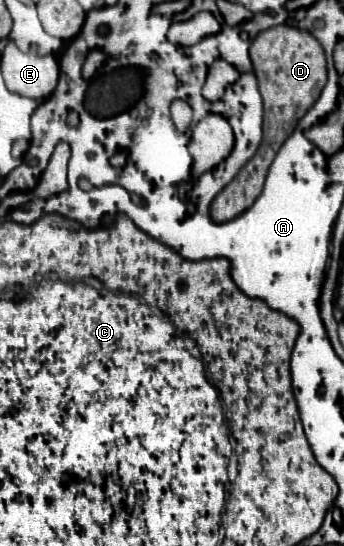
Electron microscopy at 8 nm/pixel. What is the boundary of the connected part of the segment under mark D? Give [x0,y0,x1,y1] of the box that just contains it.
[249,26,327,168]

